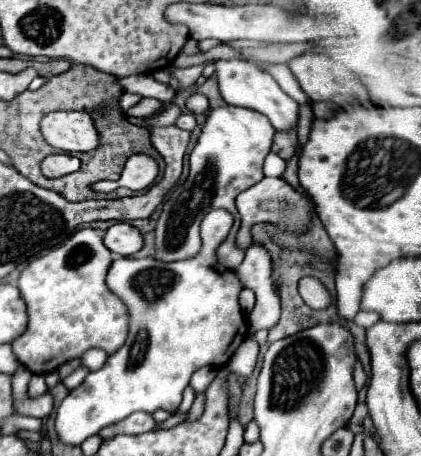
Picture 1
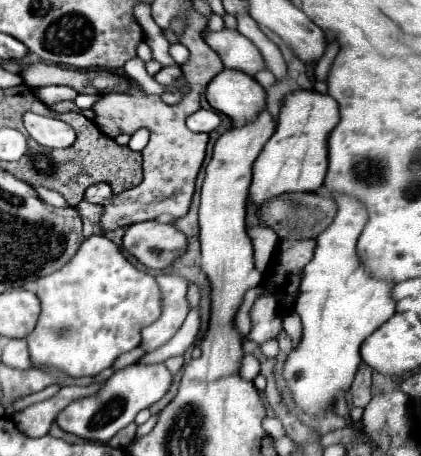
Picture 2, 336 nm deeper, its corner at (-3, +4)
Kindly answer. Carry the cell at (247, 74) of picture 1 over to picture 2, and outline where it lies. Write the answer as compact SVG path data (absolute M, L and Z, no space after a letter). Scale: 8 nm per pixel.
M222 28L218 32L202 32L202 38L212 50L218 52L226 68L236 68L252 76L264 68L258 48L238 30Z

